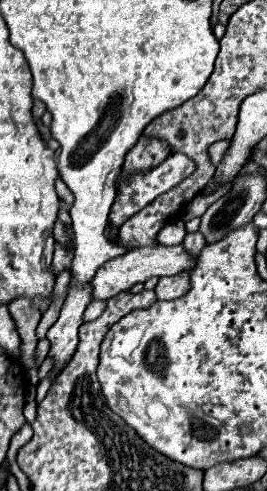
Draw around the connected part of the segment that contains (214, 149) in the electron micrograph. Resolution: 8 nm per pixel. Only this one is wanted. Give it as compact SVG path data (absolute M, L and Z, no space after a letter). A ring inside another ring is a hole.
M223 138L223 140L217 140L209 146L209 160L213 166L219 166L219 162L225 158L227 150L231 146L231 140L229 138Z

